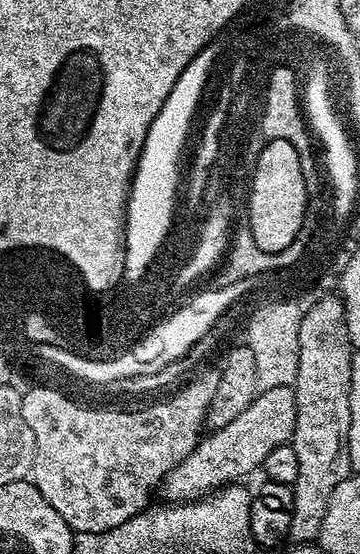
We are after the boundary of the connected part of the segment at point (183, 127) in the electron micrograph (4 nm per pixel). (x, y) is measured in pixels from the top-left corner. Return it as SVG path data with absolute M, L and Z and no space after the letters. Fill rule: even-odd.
M214 49L199 52L186 65L185 71L181 72L177 82L170 88L165 98L164 109L155 117L155 125L149 128L145 136L145 144L139 162L135 166L135 177L131 179L131 192L127 199L131 217L128 238L130 254L124 262L126 271L149 268L152 265L151 261L157 256L160 257L159 249L162 248L167 233L169 233L168 238L172 233L173 223L176 221L175 196L181 179L179 163L185 154L183 148L187 142L193 116L198 104L204 99L200 90L205 81L205 74L209 74L211 58L214 58L214 54ZM171 115L173 115L173 126L171 126Z

